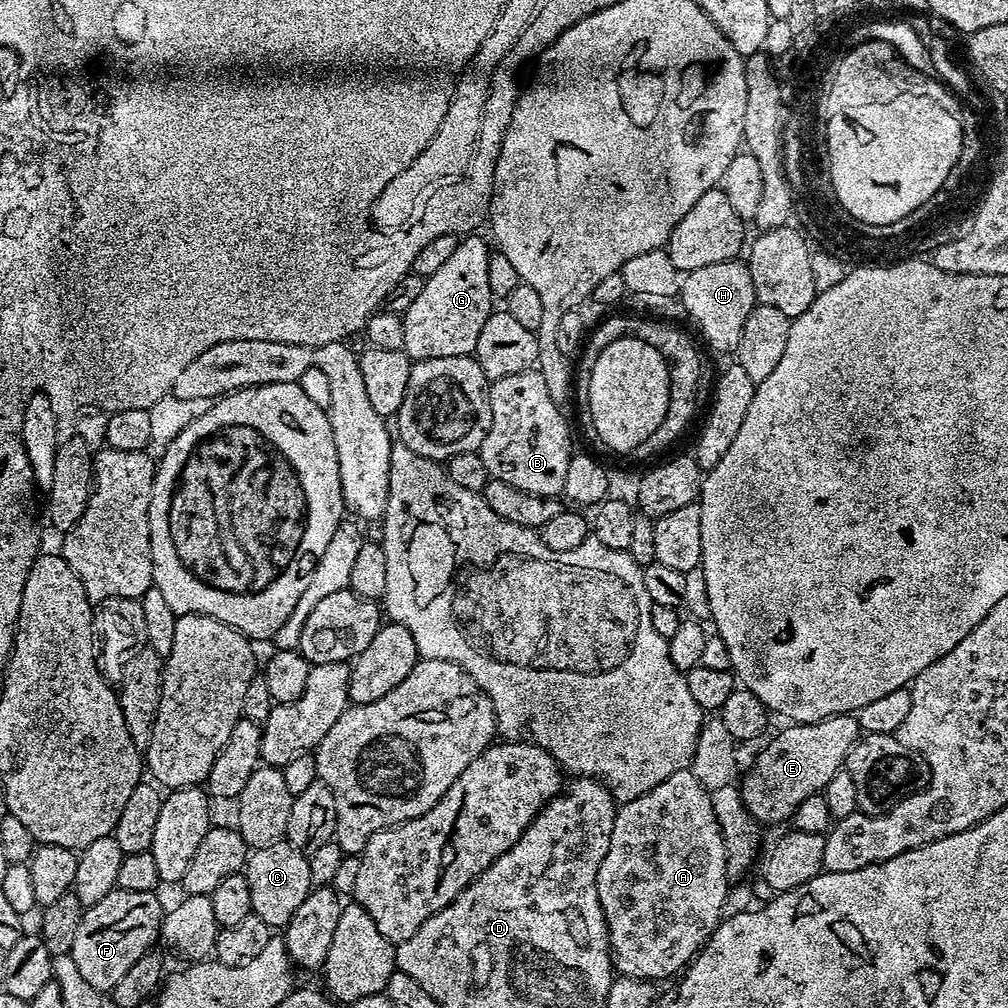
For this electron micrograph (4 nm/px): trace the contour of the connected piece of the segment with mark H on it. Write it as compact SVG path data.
M743 259L714 262L714 266L701 266L700 269L687 273L680 285L679 303L684 303L690 319L696 323L698 331L704 335L704 340L716 352L731 353L742 338L742 326L746 326L746 318L750 318L752 309L758 301L754 294L754 278L750 278L750 270Z

